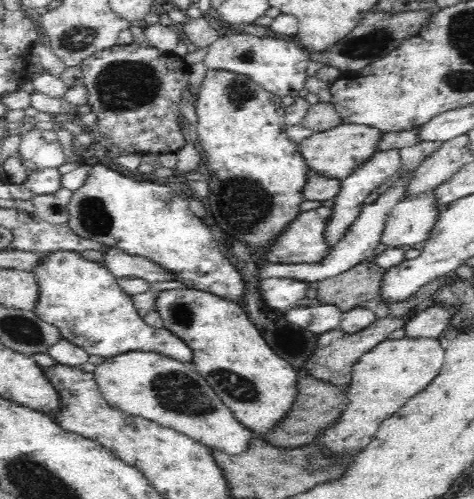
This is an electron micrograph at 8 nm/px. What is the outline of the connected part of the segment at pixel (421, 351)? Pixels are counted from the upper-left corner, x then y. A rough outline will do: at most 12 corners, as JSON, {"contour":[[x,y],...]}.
{"contour":[[437,337],[383,339],[352,367],[350,407],[319,442],[339,455],[423,391]]}

